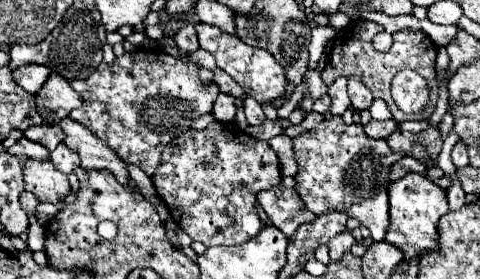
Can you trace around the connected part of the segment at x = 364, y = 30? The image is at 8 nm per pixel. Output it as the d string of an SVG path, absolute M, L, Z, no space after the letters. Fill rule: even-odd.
M373 21L353 23L353 25L349 27L349 33L345 33L345 29L339 31L337 37L335 37L335 41L333 41L331 55L329 55L329 59L327 59L327 63L325 63L323 71L321 71L321 77L325 79L327 85L333 85L333 81L335 81L337 77L361 75L361 77L363 77L363 83L369 87L369 91L371 91L375 97L383 99L383 101L389 105L389 109L391 109L391 113L393 113L393 119L395 119L397 123L429 118L435 109L435 101L437 99L437 79L435 79L435 57L437 57L437 51L435 51L433 41L431 41L425 33L421 33L421 31L419 31L419 33L415 33L415 31L403 31L403 33L397 33L397 35L395 35L395 43L391 45L391 51L381 53L381 51L377 51L377 49L373 47L373 37L375 37L379 31L383 31L383 27L377 25L377 23L373 23ZM401 69L413 69L413 71L421 73L421 77L427 79L429 89L431 89L433 96L423 113L409 115L403 113L403 111L399 111L399 107L393 103L389 85L391 85L391 79L395 77L395 73L401 71Z

